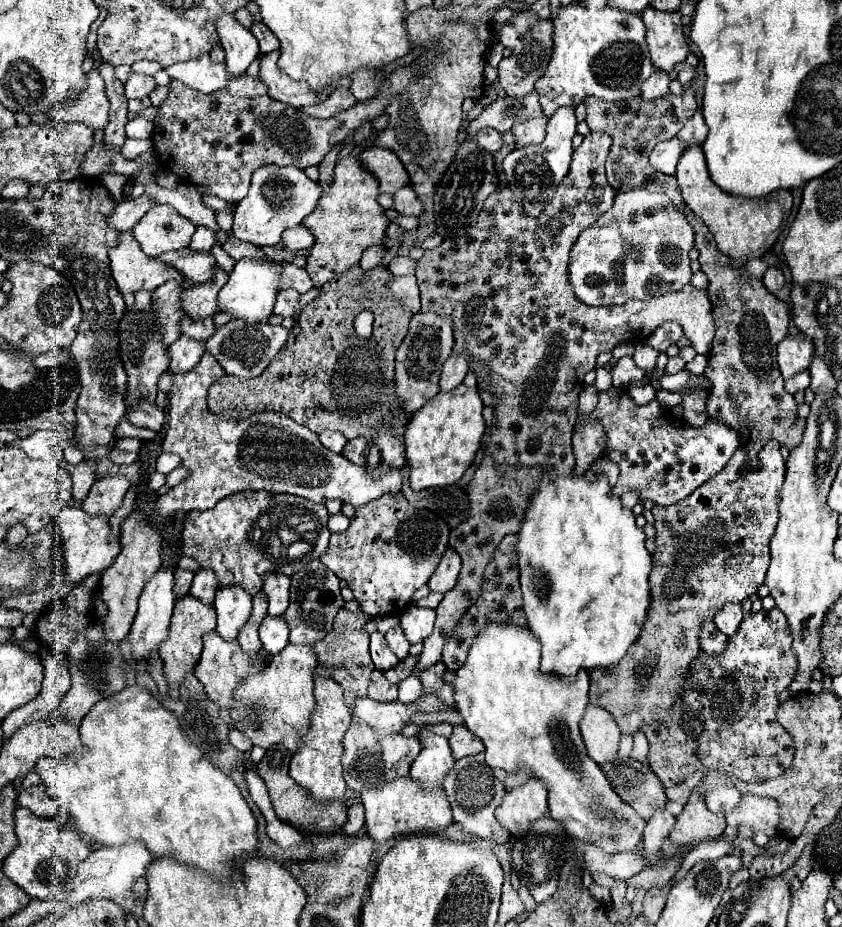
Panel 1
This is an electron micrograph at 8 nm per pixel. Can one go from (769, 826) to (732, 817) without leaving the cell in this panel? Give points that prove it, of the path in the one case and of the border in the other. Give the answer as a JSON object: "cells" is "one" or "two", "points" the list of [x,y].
{"cells":"one","points":[[751,816]]}

